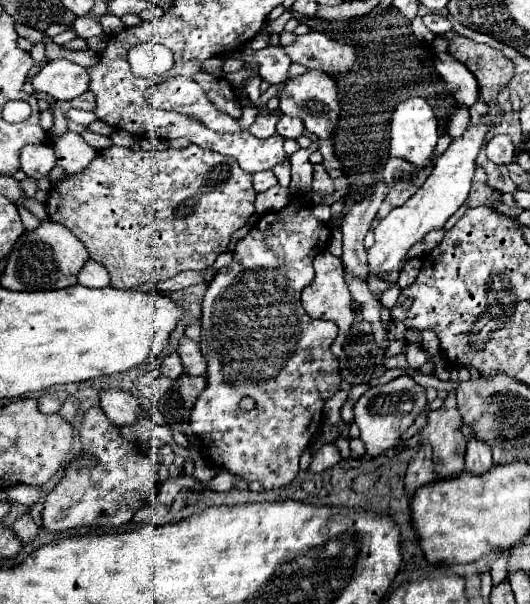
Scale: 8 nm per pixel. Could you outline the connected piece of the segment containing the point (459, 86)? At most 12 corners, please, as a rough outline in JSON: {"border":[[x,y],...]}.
{"border":[[448,53],[434,69],[460,105],[478,99],[476,77]]}

